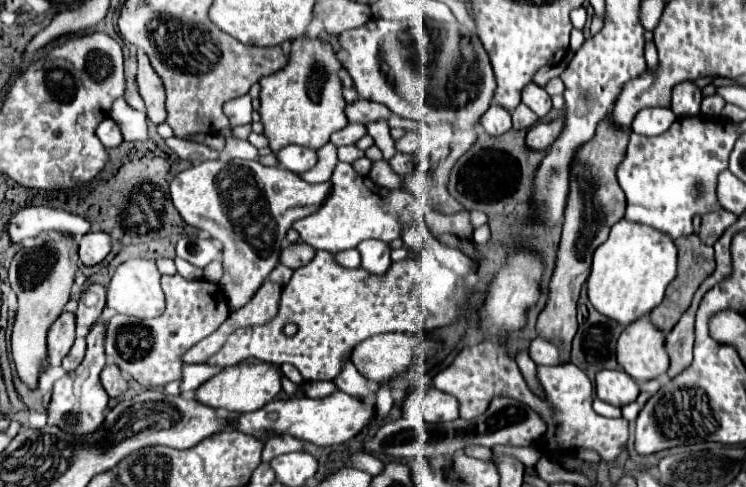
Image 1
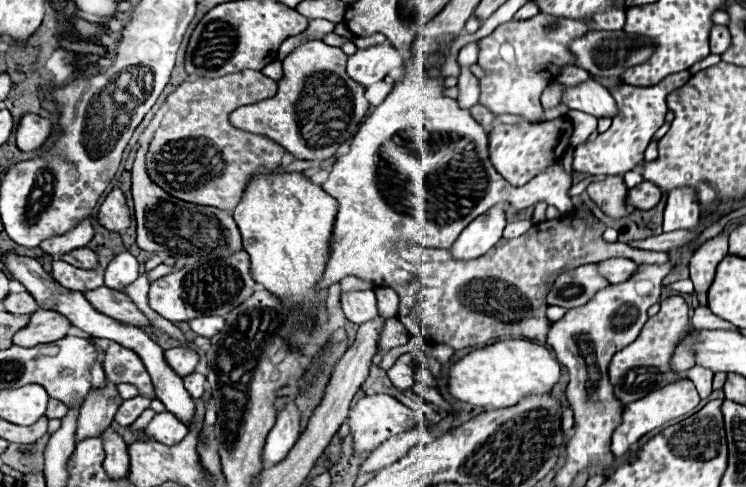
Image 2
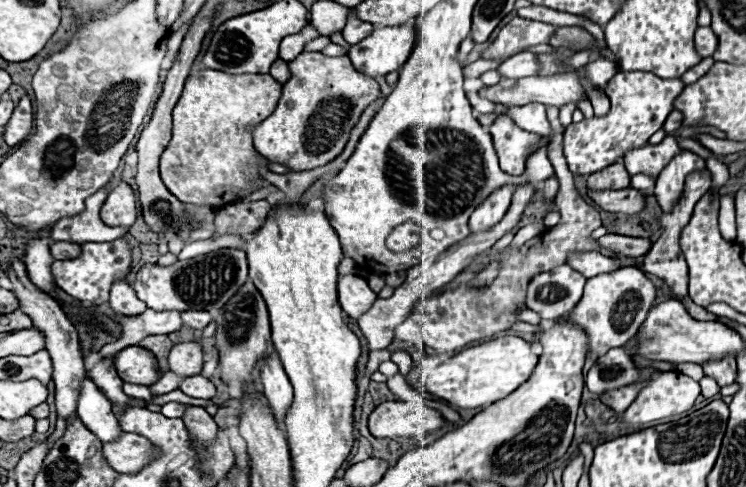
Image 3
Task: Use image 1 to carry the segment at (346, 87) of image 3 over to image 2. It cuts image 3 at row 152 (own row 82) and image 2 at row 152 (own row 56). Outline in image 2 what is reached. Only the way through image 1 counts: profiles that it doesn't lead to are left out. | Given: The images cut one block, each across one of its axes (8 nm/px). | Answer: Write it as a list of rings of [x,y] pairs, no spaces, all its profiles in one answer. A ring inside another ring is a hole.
[[[322,40],[298,46],[284,58],[284,76],[274,98],[242,106],[230,114],[230,122],[250,134],[266,136],[290,152],[296,160],[326,160],[336,154],[340,144],[354,136],[356,126],[368,112],[364,86],[346,74],[348,56]]]

